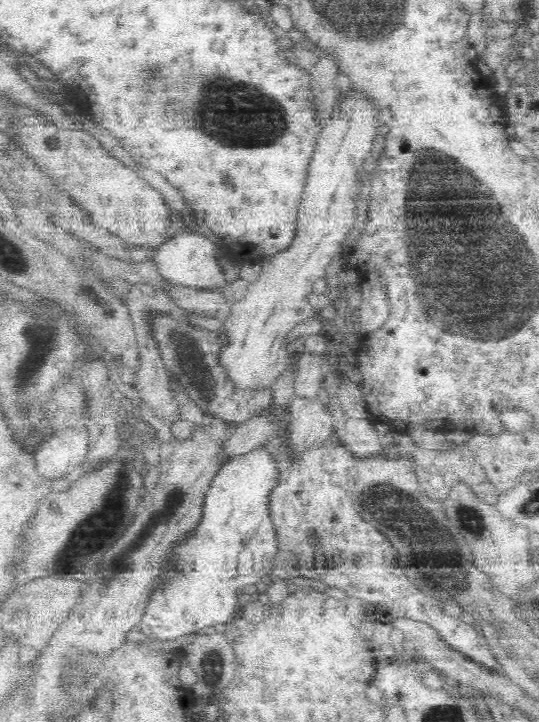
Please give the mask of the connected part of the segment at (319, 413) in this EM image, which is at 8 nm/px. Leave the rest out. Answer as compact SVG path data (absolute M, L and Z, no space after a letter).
M294 396L292 400L292 442L296 448L318 446L324 438L335 438L332 411L319 397Z

